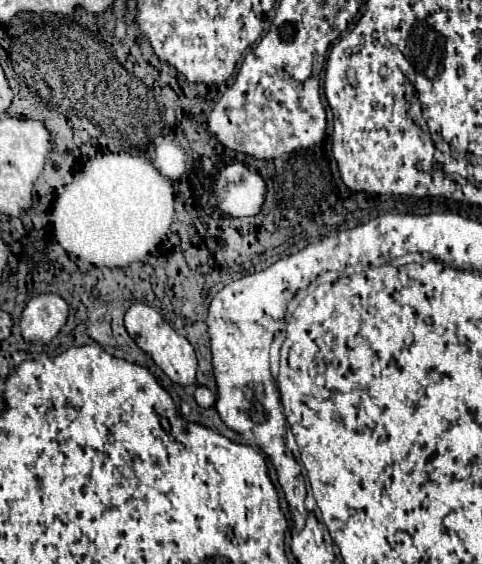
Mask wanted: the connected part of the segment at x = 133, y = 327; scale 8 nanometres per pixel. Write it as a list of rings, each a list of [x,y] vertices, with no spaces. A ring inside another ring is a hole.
[[[135,303],[127,309],[125,313],[125,329],[129,333],[129,337],[147,353],[153,357],[155,365],[161,367],[165,371],[165,375],[179,385],[191,385],[195,383],[195,373],[197,373],[197,357],[195,357],[195,349],[189,343],[187,337],[175,333],[171,329],[171,325],[149,305],[145,303]]]

